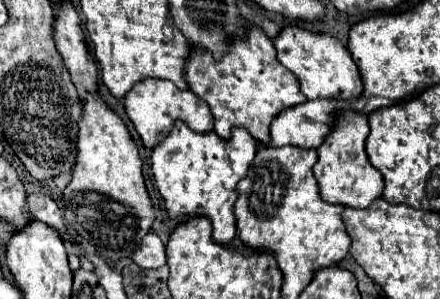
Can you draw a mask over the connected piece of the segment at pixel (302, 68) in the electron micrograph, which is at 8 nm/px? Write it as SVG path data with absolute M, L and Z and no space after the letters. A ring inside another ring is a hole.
M285 26L273 44L277 48L277 60L299 78L301 92L307 98L353 98L361 94L363 84L359 70L349 50L335 36L311 32L299 26Z

